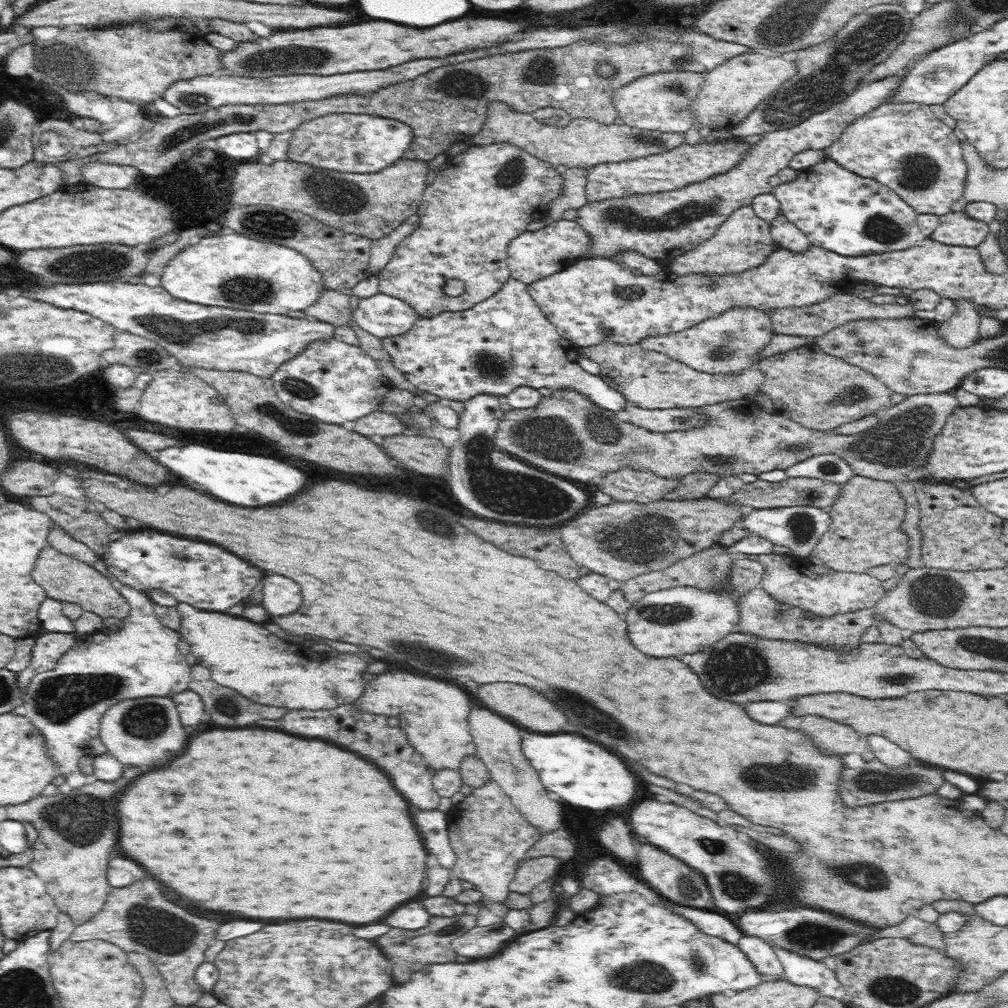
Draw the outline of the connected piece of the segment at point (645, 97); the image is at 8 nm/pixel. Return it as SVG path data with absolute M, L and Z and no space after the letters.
M670 71L669 73L654 73L644 76L628 85L616 90L613 102L616 104L619 117L632 128L643 130L656 130L658 132L683 132L690 130L694 116L686 106L694 100L702 86L703 73L692 71Z

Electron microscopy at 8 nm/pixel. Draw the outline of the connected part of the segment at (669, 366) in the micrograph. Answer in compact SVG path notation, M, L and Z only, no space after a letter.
M604 340L594 346L579 347L579 356L600 364L600 376L622 393L630 405L645 409L699 408L706 405L738 400L760 390L765 374L756 369L744 369L734 374L708 374L690 368L664 353L644 350L639 343L616 344Z

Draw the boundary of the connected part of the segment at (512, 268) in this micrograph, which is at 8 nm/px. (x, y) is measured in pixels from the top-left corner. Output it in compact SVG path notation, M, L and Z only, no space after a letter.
M576 220L551 221L550 226L540 230L526 231L509 242L507 248L507 267L511 278L525 283L527 286L542 278L565 270L577 260L584 258L587 251L587 234L579 228Z

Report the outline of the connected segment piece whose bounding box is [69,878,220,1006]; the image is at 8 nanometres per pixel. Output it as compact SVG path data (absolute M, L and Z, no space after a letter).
M144 878L144 880L134 882L130 886L111 888L102 910L92 916L88 922L77 926L74 932L70 934L69 940L74 942L105 940L118 945L127 953L137 952L145 954L151 960L156 976L165 981L166 990L169 990L175 1004L178 1006L194 1006L204 992L195 981L195 972L198 966L206 961L205 950L209 943L215 940L218 928L220 928L220 924L216 920L190 914L186 908L170 902L162 894L160 884L154 882L154 878Z

